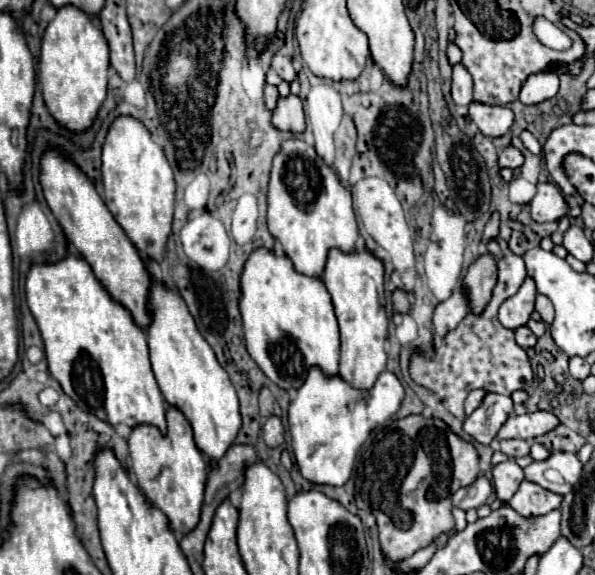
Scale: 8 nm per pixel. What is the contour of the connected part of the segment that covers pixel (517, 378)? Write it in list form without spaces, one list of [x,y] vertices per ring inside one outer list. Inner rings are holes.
[[[508,254],[500,258],[498,260],[498,284],[492,292],[492,300],[486,306],[484,314],[480,314],[480,318],[476,318],[474,314],[468,314],[456,330],[448,332],[446,338],[438,342],[438,346],[432,350],[430,360],[428,360],[428,354],[416,354],[410,362],[412,380],[428,388],[430,392],[434,392],[446,404],[446,408],[458,418],[464,418],[462,404],[466,396],[476,388],[510,396],[512,392],[526,390],[532,384],[534,372],[530,368],[526,352],[516,344],[514,332],[504,328],[496,316],[500,304],[518,292],[526,276],[528,274],[526,274],[522,256]]]

